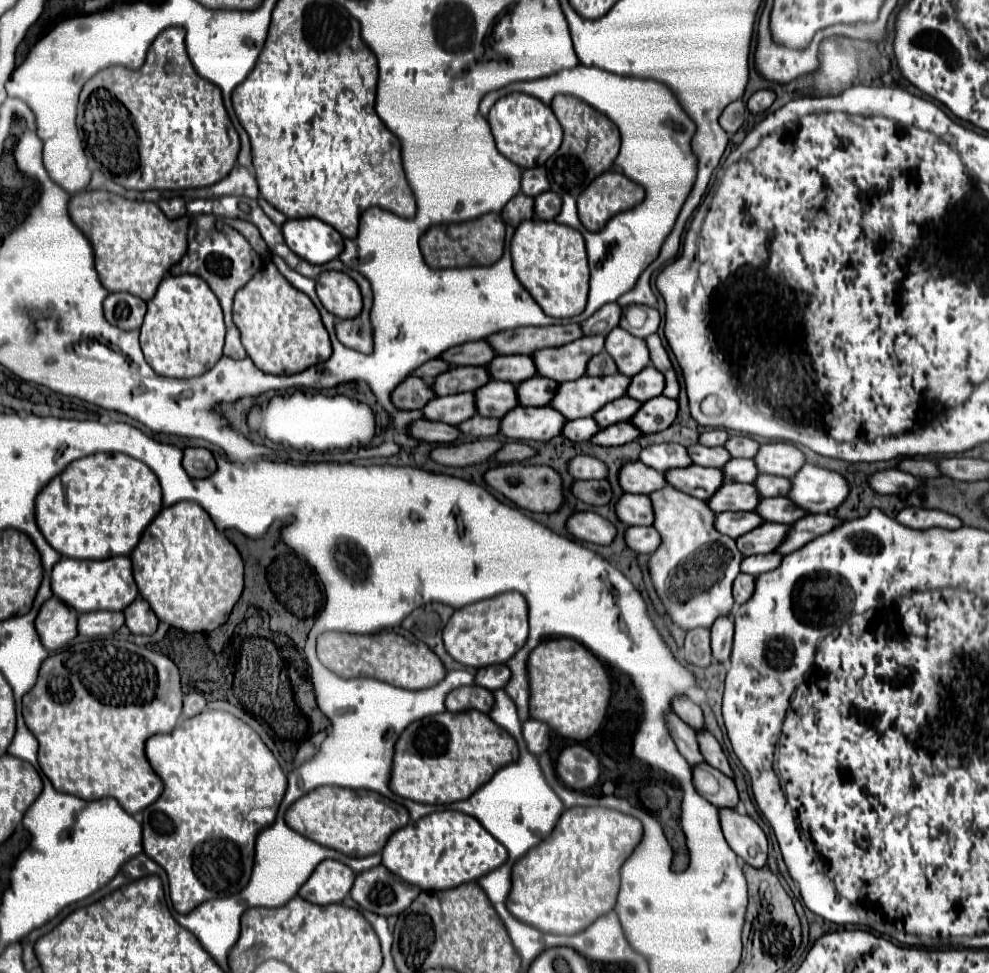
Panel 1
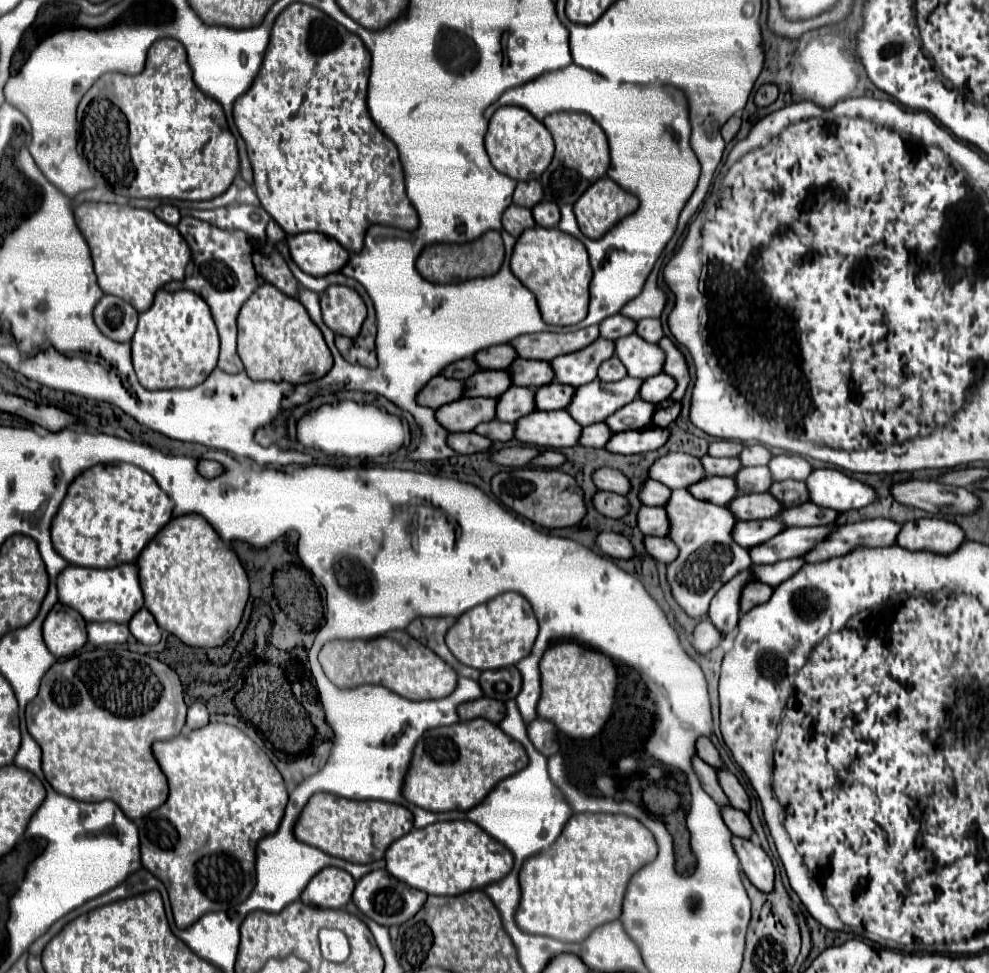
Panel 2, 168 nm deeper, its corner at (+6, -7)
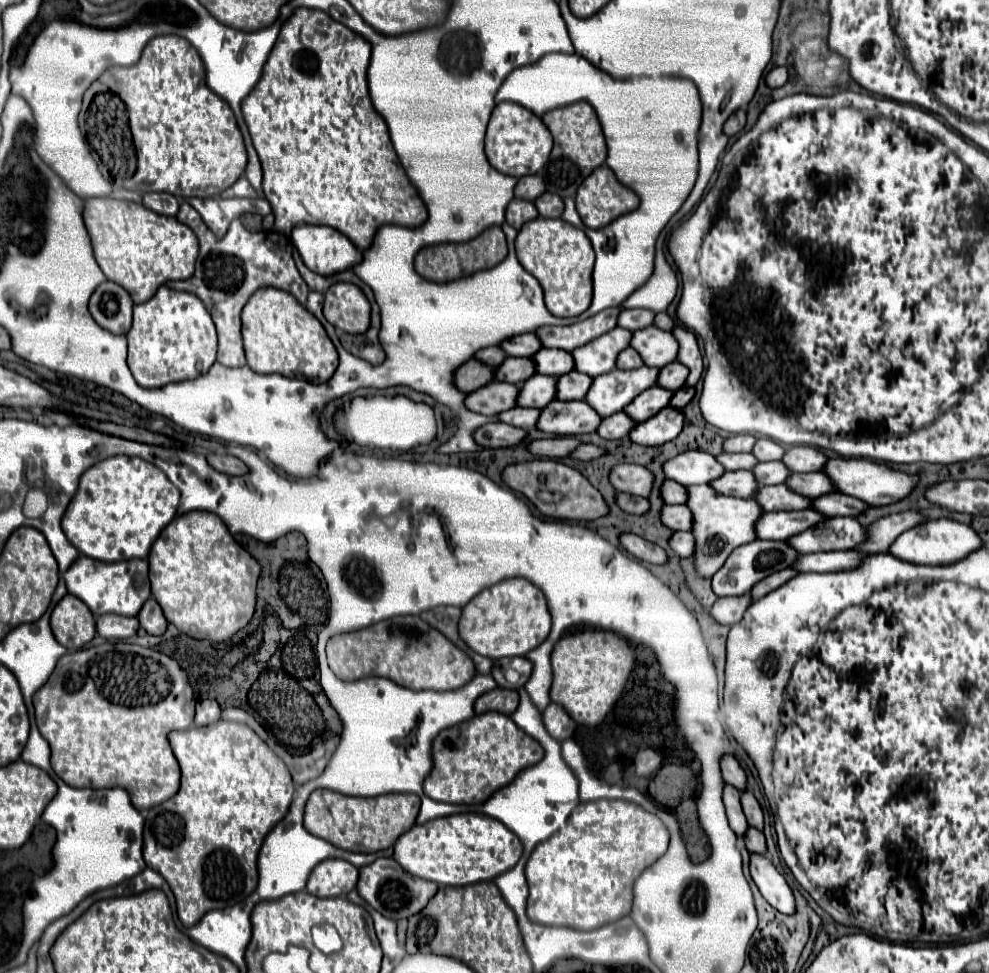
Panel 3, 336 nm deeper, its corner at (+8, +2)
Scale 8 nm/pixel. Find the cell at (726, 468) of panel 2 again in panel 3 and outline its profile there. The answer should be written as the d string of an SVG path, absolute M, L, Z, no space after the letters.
M721 453L715 457L727 471L737 471L737 469L753 469L755 467L755 457L751 453Z

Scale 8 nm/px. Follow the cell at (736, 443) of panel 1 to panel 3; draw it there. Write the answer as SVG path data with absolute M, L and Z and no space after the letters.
M757 439L755 447L753 447L753 455L759 459L759 461L773 461L773 459L781 459L785 453L785 449L771 441L771 439Z

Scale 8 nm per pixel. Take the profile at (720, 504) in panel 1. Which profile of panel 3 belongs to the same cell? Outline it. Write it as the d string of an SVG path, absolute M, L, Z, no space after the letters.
M769 485L759 487L753 495L763 511L791 511L791 509L807 509L811 499L801 497L787 489L785 485Z

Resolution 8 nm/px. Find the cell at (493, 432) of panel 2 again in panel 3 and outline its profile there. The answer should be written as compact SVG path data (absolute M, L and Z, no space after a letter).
M513 407L509 411L503 411L497 415L499 421L519 427L519 429L531 429L535 427L535 419L539 417L539 409L523 409L523 407Z

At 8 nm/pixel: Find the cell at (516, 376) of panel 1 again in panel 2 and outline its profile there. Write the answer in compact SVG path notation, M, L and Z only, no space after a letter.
M517 358L509 366L511 378L515 386L529 386L529 388L541 388L545 384L551 384L555 380L553 368L549 368L549 362L543 360L523 360Z

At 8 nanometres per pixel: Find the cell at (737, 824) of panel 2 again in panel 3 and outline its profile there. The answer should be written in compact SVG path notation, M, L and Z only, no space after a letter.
M747 827L745 835L743 835L743 841L745 841L747 849L753 851L753 853L763 853L763 851L765 851L765 837L763 837L763 833L761 833L759 829L755 829L755 827Z

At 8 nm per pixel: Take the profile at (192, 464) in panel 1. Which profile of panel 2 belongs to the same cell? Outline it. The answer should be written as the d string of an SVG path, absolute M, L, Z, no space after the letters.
M199 460L199 474L205 478L215 478L219 474L223 474L223 464L215 462L215 460Z

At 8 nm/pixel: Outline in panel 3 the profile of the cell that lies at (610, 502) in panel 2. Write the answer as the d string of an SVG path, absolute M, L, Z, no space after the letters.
M617 493L615 503L625 513L633 513L633 515L643 515L649 509L649 501L645 497L635 497L635 495L629 495L629 493Z

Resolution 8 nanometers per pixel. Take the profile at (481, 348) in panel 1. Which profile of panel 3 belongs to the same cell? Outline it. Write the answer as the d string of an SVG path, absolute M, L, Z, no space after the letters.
M525 333L505 339L499 347L507 353L507 357L533 357L541 349L541 343L533 333Z

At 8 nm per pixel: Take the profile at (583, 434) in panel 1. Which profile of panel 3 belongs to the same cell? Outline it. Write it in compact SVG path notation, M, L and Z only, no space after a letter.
M619 411L619 413L613 413L605 419L601 419L597 433L603 439L625 439L633 425L635 425L635 421L631 417L627 417L623 411Z

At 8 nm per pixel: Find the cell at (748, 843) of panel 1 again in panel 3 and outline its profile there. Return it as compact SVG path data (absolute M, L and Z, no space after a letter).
M751 853L749 871L751 871L751 877L753 877L755 885L759 887L761 895L777 911L783 911L787 915L791 911L795 911L795 899L793 899L793 893L791 893L787 881L783 879L783 875L775 869L775 865L765 855Z

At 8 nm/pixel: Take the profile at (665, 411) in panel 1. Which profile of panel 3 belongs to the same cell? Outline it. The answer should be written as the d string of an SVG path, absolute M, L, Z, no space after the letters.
M681 387L681 389L677 389L677 391L673 393L669 405L675 407L675 409L683 409L683 407L691 401L693 395L695 395L695 389L691 389L691 387Z

